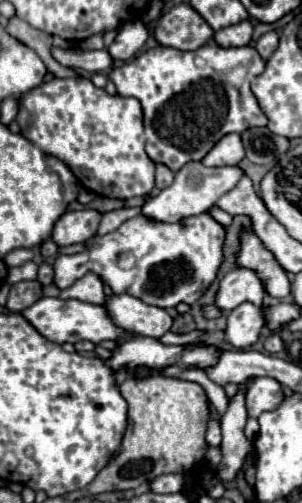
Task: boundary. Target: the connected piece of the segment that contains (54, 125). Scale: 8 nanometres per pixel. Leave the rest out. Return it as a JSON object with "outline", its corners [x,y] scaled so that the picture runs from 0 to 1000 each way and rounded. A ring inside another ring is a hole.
{"outline":[[[189,155],[70,191],[56,243],[83,274],[228,326],[275,374],[394,398],[500,386],[513,322],[480,302],[474,223],[454,195],[368,191],[288,155]]]}

